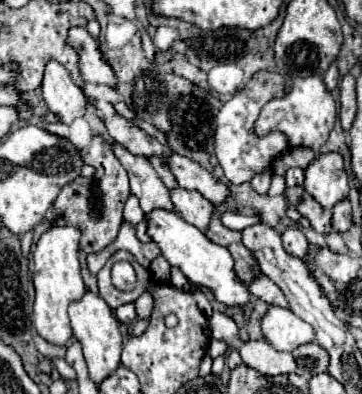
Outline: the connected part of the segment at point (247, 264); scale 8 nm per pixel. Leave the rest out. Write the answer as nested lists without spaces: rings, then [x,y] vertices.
[[[232,230],[232,248],[226,248],[226,250],[228,250],[228,252],[232,254],[232,258],[234,258],[234,270],[236,270],[238,278],[248,284],[248,282],[254,278],[254,274],[258,272],[258,264],[256,264],[252,252],[242,244],[240,232]]]

